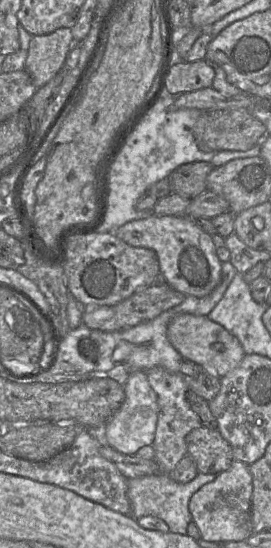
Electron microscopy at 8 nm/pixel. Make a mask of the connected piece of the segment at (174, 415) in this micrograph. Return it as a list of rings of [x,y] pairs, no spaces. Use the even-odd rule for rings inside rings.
[[[153,367],[145,370],[147,380],[157,395],[159,406],[155,437],[152,443],[154,460],[159,466],[161,474],[169,474],[176,464],[187,455],[185,438],[195,428],[200,427],[198,415],[191,409],[186,400],[188,377],[178,373],[171,373],[162,367]]]

